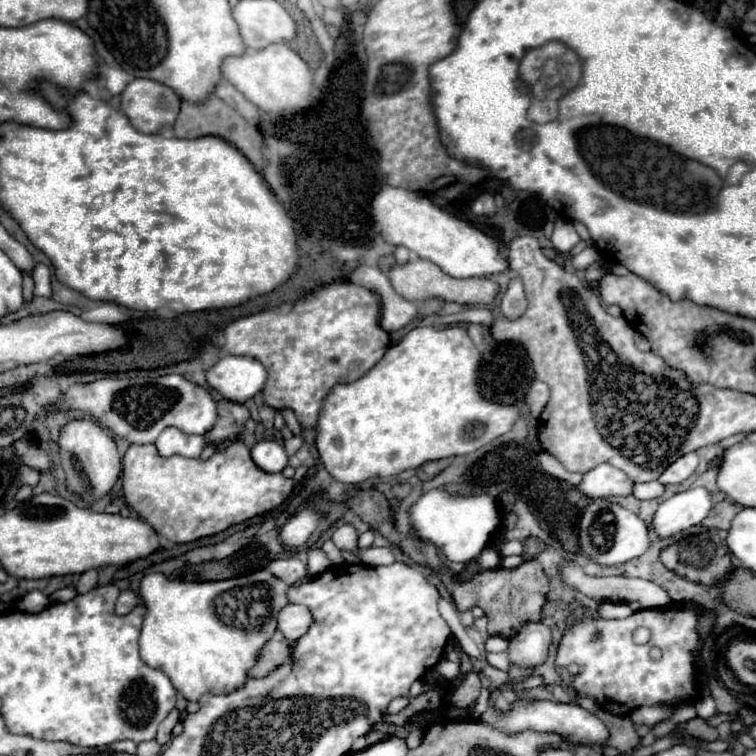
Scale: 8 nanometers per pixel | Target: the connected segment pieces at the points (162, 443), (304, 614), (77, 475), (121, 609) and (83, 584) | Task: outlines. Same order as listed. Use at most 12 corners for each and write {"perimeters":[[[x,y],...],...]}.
{"perimeters":[[[167,427],[155,441],[161,457],[199,457],[205,441]],[[287,605],[279,613],[279,631],[301,639],[313,625],[305,605]],[[69,421],[59,439],[67,489],[93,505],[121,475],[107,431]],[[131,589],[121,591],[115,611],[127,615],[139,595]],[[85,571],[77,593],[89,593],[97,585],[97,571]]]}

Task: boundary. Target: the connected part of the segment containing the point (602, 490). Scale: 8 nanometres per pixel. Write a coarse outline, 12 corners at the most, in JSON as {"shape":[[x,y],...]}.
{"shape":[[611,465],[585,473],[577,485],[591,499],[627,497],[633,481]]}

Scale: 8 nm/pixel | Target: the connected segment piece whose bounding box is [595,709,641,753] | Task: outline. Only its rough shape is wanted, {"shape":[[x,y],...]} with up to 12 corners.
{"shape":[[603,709],[595,715],[609,729],[609,747],[629,753],[641,739],[629,717]]}

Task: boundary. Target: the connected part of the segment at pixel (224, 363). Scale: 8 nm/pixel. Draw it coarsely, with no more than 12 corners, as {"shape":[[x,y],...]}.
{"shape":[[227,355],[207,383],[229,401],[247,401],[265,385],[265,367]]}

